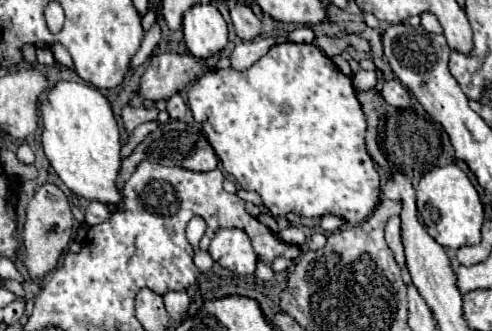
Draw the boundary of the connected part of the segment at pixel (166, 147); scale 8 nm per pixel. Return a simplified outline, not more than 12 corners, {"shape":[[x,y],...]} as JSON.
{"shape":[[180,120],[160,124],[136,146],[118,188],[142,160],[210,172],[218,156],[200,132]]}

